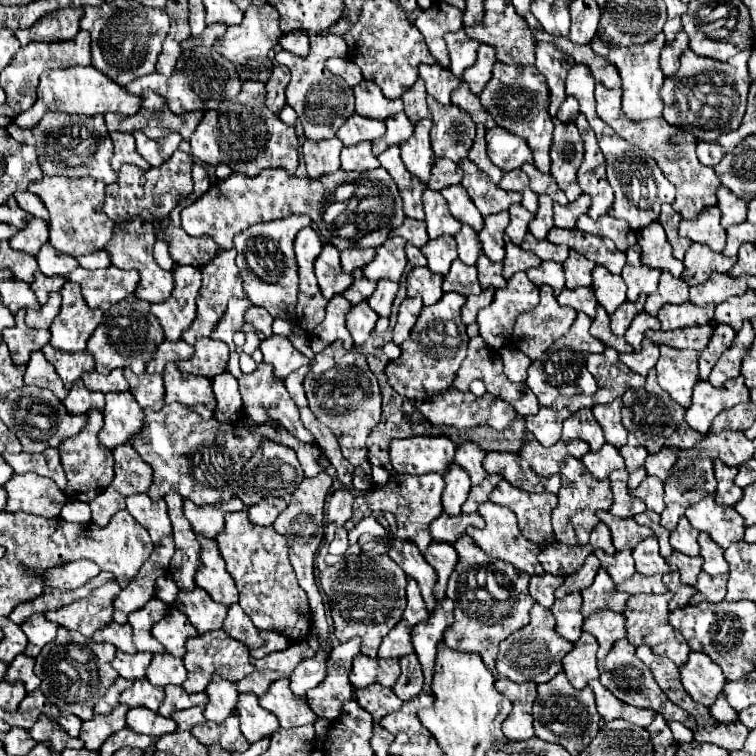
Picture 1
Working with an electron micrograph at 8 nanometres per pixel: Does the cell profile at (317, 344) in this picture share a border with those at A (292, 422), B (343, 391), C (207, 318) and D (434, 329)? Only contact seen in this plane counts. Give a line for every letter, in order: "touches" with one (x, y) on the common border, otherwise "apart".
A: apart
B: touches (334, 342)
C: apart
D: apart

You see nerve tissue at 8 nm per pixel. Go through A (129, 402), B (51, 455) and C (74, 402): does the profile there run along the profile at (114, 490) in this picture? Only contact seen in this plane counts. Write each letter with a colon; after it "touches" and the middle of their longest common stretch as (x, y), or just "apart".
A: touches (120, 444)
B: apart
C: apart

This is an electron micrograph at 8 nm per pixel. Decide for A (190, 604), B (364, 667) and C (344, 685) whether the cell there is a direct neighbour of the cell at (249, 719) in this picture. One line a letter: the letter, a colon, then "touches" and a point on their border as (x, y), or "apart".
A: apart
B: apart
C: apart

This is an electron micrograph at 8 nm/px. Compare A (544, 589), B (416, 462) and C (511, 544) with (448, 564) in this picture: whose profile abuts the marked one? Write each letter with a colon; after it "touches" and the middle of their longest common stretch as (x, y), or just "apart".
A: apart
B: apart
C: apart

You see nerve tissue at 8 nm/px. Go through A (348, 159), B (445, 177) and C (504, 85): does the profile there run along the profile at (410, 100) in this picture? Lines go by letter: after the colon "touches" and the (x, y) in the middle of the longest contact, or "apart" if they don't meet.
A: apart
B: apart
C: apart

